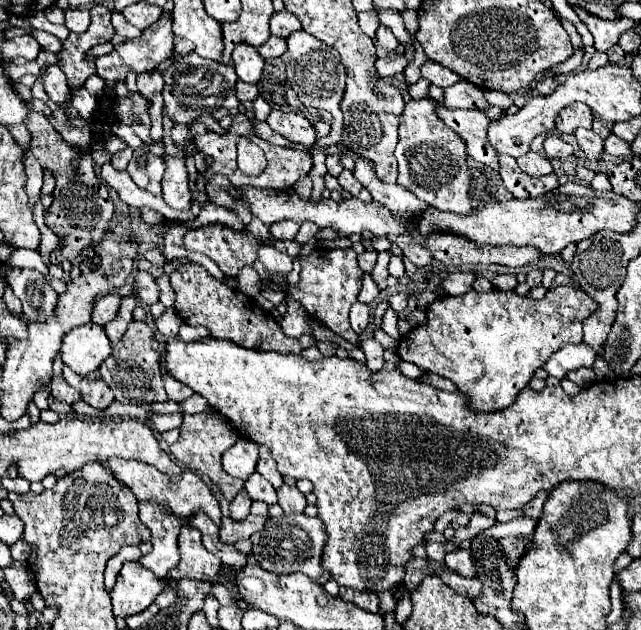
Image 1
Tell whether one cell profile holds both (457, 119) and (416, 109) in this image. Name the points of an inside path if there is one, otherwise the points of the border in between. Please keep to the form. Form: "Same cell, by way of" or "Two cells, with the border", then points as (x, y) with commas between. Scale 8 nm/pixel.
Two cells, with the border (439, 103), (438, 115), (442, 117), (443, 122), (449, 128), (458, 133), (465, 141), (470, 159)

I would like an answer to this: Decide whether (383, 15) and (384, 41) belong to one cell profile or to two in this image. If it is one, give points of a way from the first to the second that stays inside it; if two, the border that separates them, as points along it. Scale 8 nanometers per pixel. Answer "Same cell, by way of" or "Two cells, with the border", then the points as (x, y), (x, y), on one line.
Two cells, with the border (381, 25), (388, 26), (388, 28), (392, 30), (394, 36), (398, 39), (398, 42), (400, 42), (400, 44)

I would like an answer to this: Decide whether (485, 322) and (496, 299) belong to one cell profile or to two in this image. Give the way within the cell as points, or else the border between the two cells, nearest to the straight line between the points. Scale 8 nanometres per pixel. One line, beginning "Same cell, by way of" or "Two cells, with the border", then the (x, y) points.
Same cell, by way of (481, 308)

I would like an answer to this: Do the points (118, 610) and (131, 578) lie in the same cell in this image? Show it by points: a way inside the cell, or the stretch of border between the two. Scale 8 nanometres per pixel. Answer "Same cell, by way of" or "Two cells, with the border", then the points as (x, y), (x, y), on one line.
Same cell, by way of (118, 606), (127, 583)

